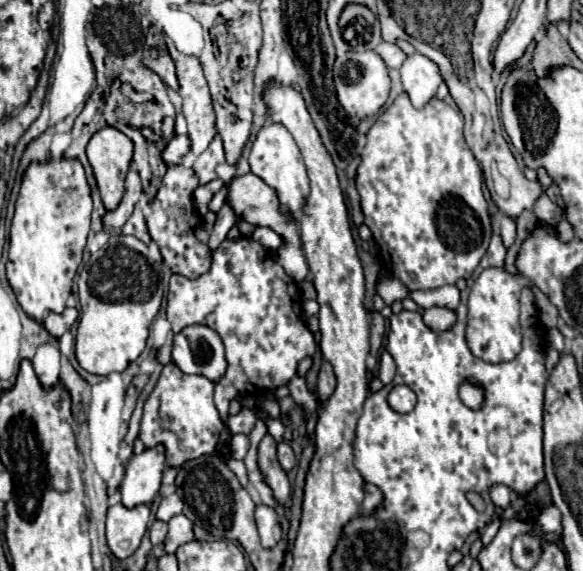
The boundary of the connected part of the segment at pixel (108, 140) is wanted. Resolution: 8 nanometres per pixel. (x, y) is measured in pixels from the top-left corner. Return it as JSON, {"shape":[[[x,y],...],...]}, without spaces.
{"shape":[[[114,127],[98,131],[86,147],[104,207],[108,211],[114,211],[122,199],[124,179],[132,161],[132,149],[132,141]]]}

